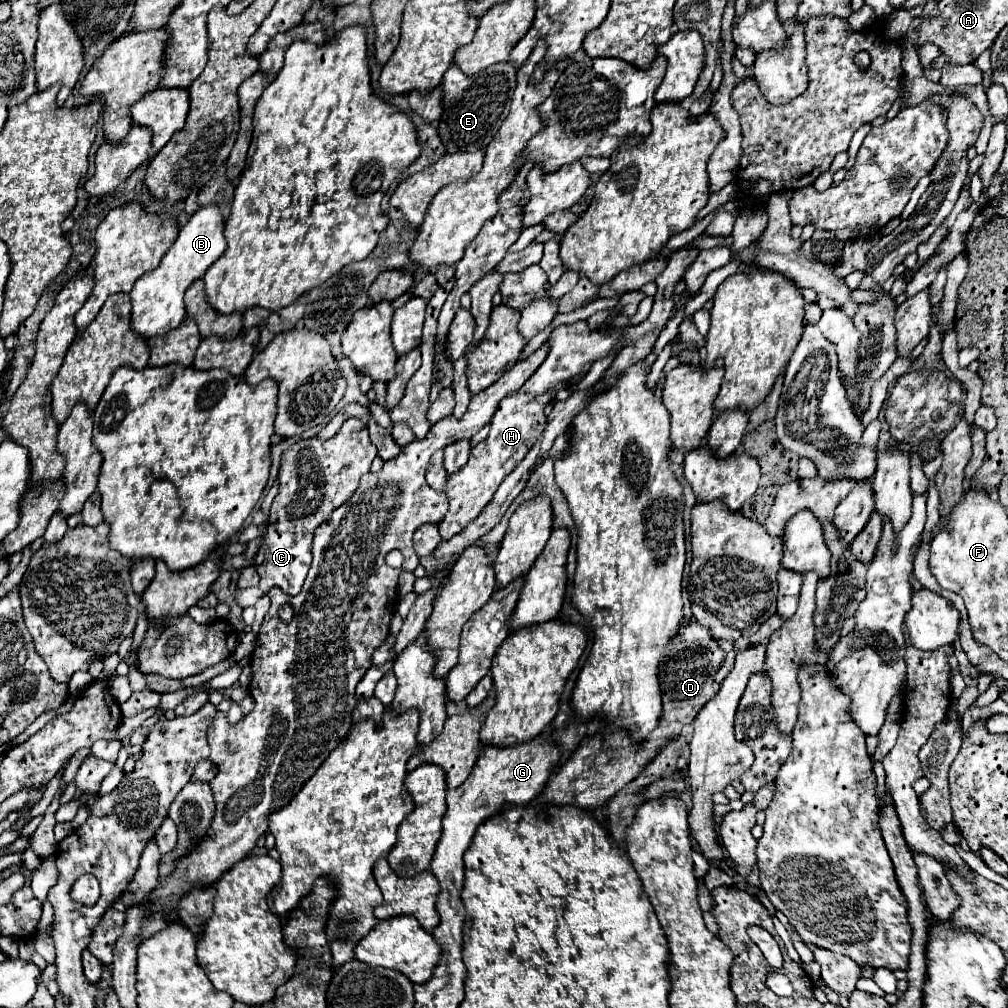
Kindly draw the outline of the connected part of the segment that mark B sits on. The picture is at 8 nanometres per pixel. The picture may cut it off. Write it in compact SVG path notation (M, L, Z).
M207 205L201 207L185 227L181 227L175 243L169 247L165 257L161 259L159 267L151 273L145 273L139 277L129 293L131 297L131 329L149 339L149 337L159 337L175 329L183 317L185 317L185 305L183 305L183 295L187 287L205 275L205 271L223 255L227 247L225 235L223 235L223 217L217 207Z

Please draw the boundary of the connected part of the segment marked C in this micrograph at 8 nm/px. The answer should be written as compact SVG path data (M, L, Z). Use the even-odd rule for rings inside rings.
M347 419L335 437L321 441L319 437L299 439L281 455L279 493L273 499L269 523L259 553L255 557L257 573L261 577L259 589L267 593L271 587L281 587L289 595L297 595L303 587L305 575L311 567L311 537L313 531L341 507L357 489L363 473L369 473L371 461L377 457L375 445L369 441L367 425L359 419ZM309 451L319 463L319 469L309 469Z

